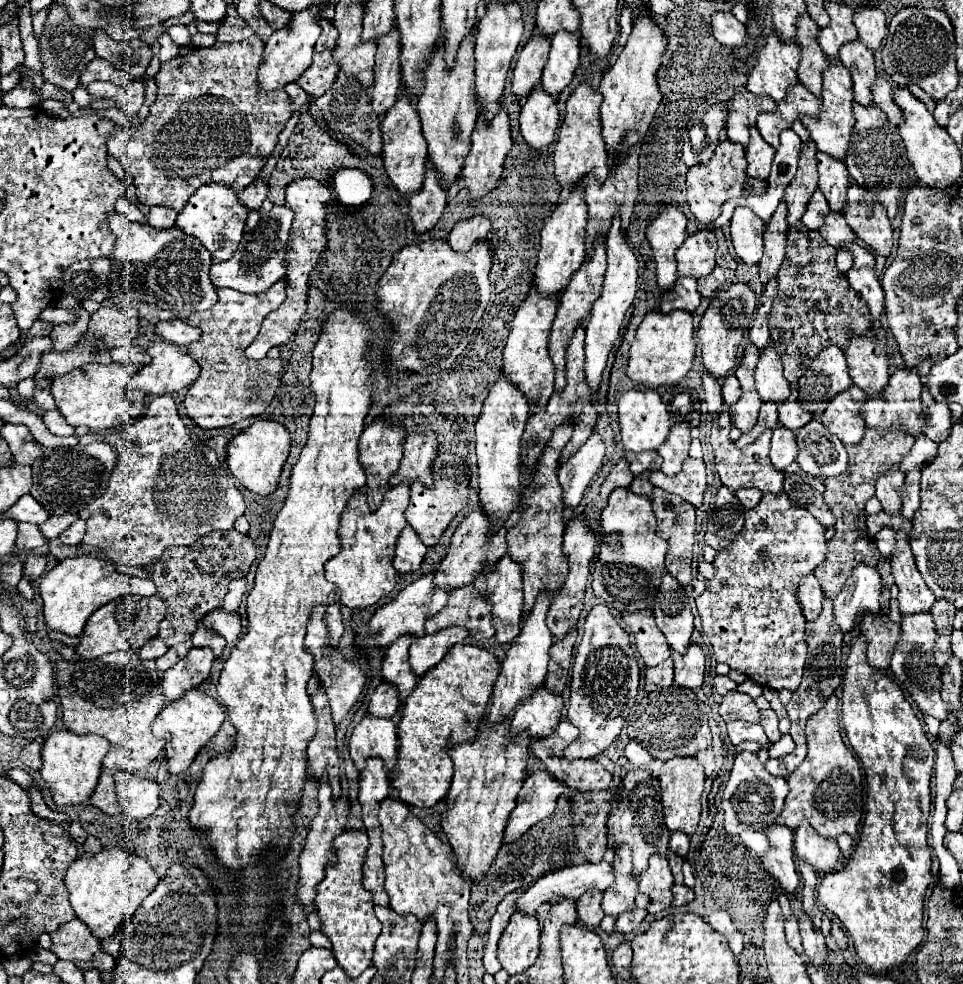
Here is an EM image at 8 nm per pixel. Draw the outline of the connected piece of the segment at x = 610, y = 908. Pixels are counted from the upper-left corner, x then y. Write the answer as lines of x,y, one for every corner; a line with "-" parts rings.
622,846
614,856
614,874
616,874
616,886
608,888
604,892
602,910
604,914
618,918
624,912
634,910
634,898
638,894
638,882
632,876
632,854
628,846

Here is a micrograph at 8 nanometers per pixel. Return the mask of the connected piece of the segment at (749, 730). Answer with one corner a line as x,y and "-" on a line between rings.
744,720
730,722
730,724
728,724
728,736
730,736
730,742
732,742
734,746
738,746
738,744
744,742
744,740
754,740
754,742
758,742
762,748
768,744
768,738
766,738
764,730
760,728
760,724
750,724
750,722
744,722

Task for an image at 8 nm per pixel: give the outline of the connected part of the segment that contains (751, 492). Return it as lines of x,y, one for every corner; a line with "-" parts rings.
741,488
736,490
736,498
740,500
740,504
742,504
746,510
750,510
750,508
754,508
754,506
760,502
762,494
756,492
754,488

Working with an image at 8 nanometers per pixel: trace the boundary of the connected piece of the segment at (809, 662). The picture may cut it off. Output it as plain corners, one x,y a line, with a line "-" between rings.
824,598
822,602
822,612
818,616
818,620
814,622
806,622
806,644
808,644
808,658
806,658
806,668
804,668
804,678
802,684
798,686
798,690
792,694
790,704
786,706
788,710
788,718
792,722
790,728
790,736
796,742
796,750
788,756
779,759
768,759
764,762
766,770
770,774
780,774
780,776
788,776
792,772
792,768
796,768
800,764
800,760
804,760
806,756
806,736
804,736
804,724
806,720
818,712
828,696
834,694
834,690
840,686
842,676
844,676
844,668
842,668
842,634
834,624
834,616
832,616
832,600

